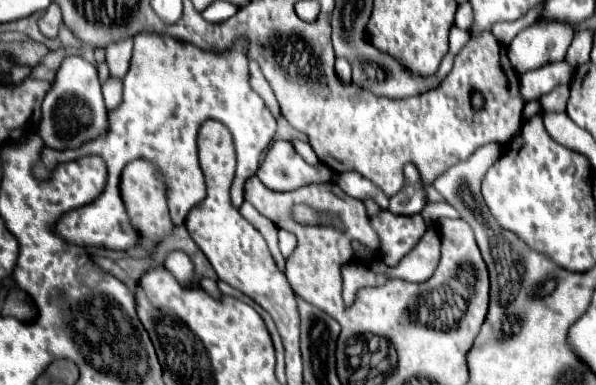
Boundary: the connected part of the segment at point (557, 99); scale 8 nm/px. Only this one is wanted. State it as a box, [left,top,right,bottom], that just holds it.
[540,85,568,113]

